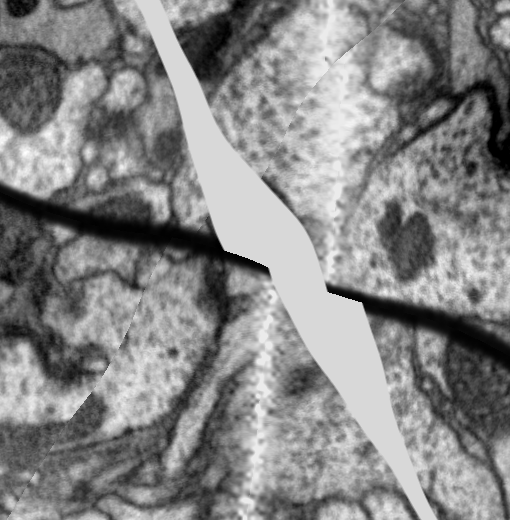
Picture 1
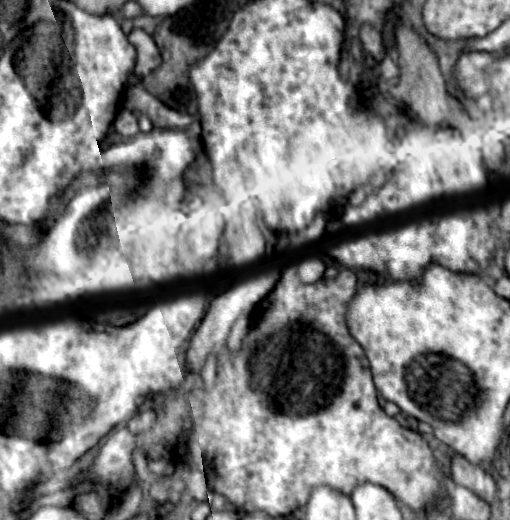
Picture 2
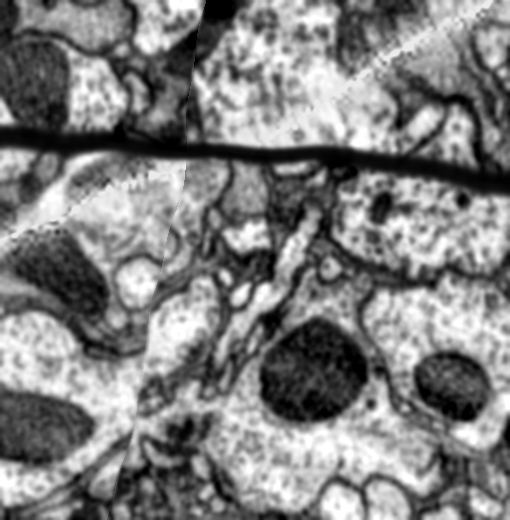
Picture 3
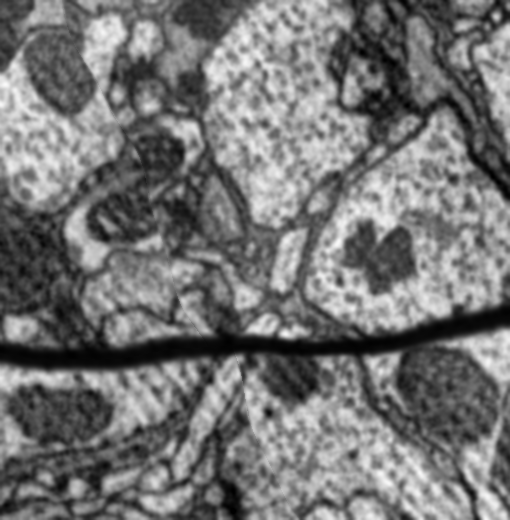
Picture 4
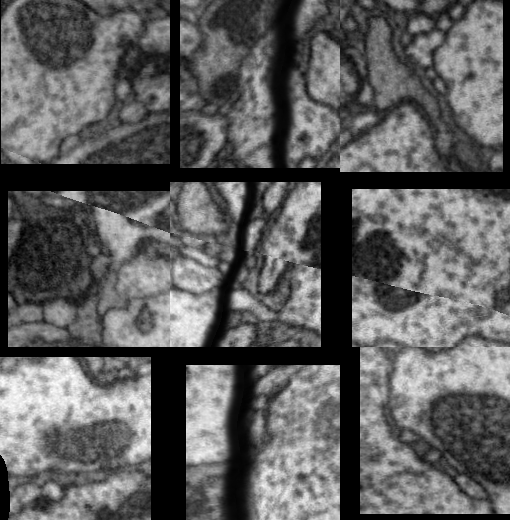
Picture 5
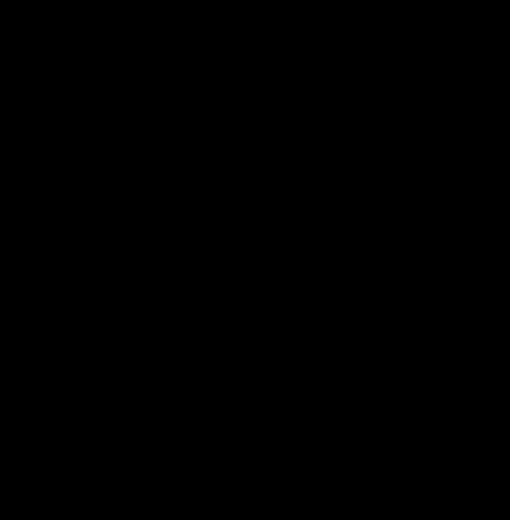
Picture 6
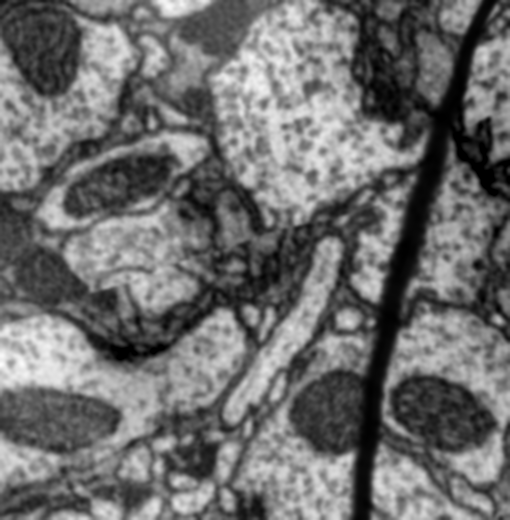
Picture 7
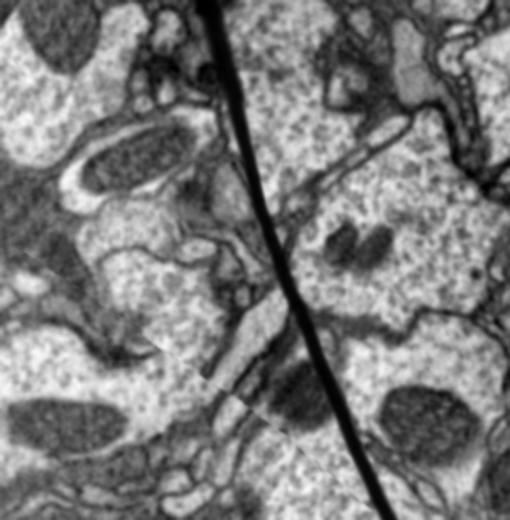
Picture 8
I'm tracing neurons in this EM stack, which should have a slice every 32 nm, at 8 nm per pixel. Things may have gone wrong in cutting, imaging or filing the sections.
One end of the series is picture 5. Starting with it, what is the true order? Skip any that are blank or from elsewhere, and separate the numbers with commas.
5, 1, 4, 8, 7, 2, 3

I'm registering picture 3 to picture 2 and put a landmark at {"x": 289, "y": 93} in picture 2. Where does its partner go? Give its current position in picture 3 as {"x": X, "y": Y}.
{"x": 288, "y": 88}

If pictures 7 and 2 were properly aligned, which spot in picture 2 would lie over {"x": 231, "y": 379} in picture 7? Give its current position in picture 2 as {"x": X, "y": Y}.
{"x": 192, "y": 325}

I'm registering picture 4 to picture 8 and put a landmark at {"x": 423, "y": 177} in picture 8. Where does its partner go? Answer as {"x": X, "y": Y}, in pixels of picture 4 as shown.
{"x": 441, "y": 176}

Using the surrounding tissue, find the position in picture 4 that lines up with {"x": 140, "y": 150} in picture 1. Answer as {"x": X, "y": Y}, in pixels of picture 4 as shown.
{"x": 165, "y": 91}

